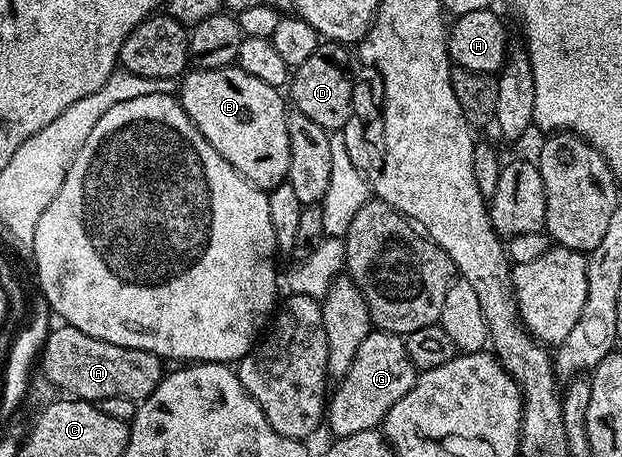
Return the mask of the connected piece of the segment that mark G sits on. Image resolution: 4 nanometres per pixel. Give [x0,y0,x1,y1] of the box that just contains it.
[327,330,418,437]

